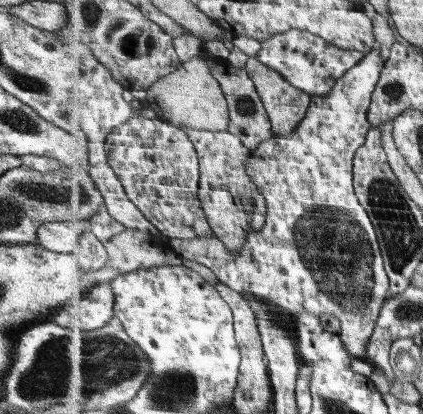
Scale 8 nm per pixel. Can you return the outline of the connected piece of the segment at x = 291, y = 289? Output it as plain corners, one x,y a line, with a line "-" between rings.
375,45
357,65
339,78
330,93
313,97
306,117
294,133
274,134
252,150
253,157
247,162
246,171
266,197
268,209
265,226
260,231
251,231
238,253
230,251
216,234
210,239
169,240
171,247
180,255
208,266
215,271
220,282
237,292
252,292
292,315
301,311
318,315
334,314
342,322
339,333
347,350
353,358
368,362
373,368
377,368
377,364
369,361
366,348
380,317
380,310
388,300
390,275
386,271
374,222
355,190
354,160
373,128
368,112
386,61
382,46

